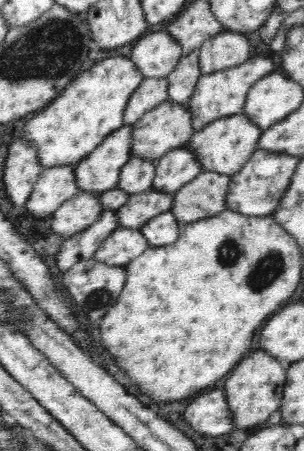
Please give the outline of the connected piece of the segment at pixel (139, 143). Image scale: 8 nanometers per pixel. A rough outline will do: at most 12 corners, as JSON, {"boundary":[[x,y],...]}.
{"boundary":[[168,99],[132,125],[131,157],[157,162],[194,133]]}

